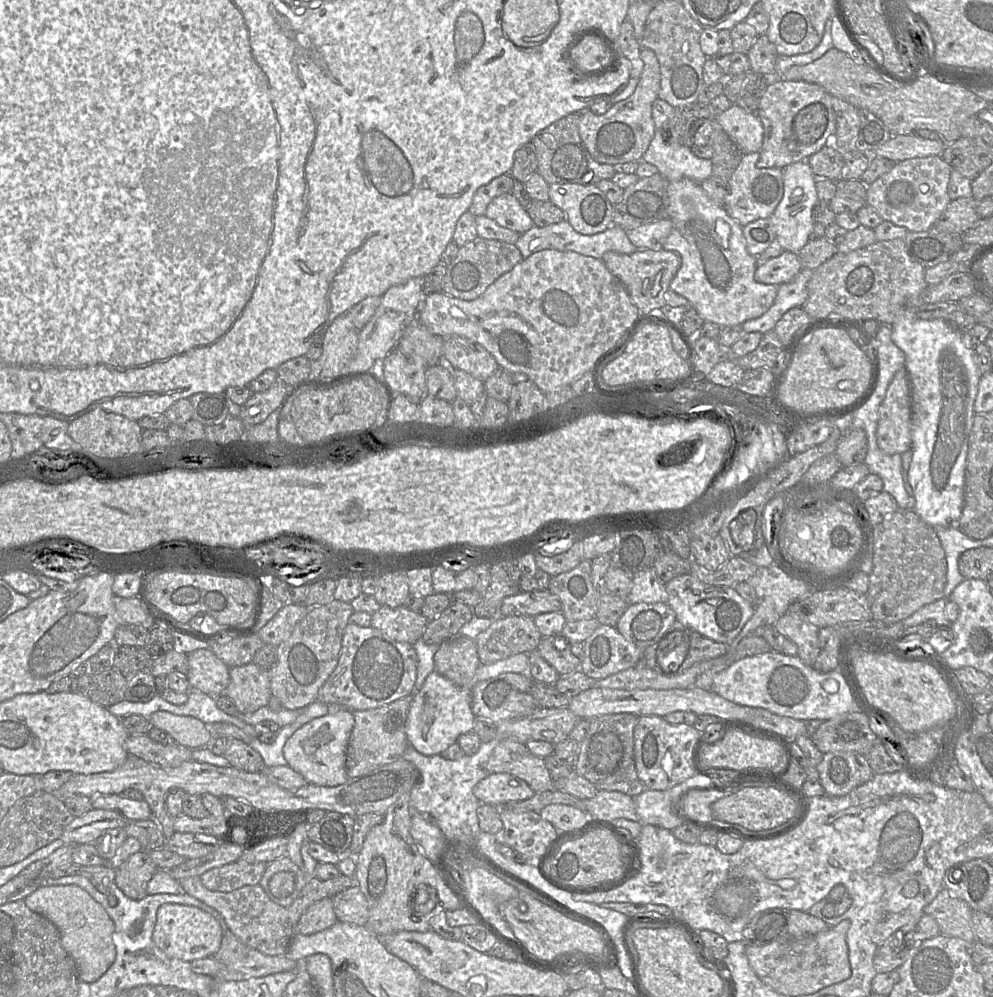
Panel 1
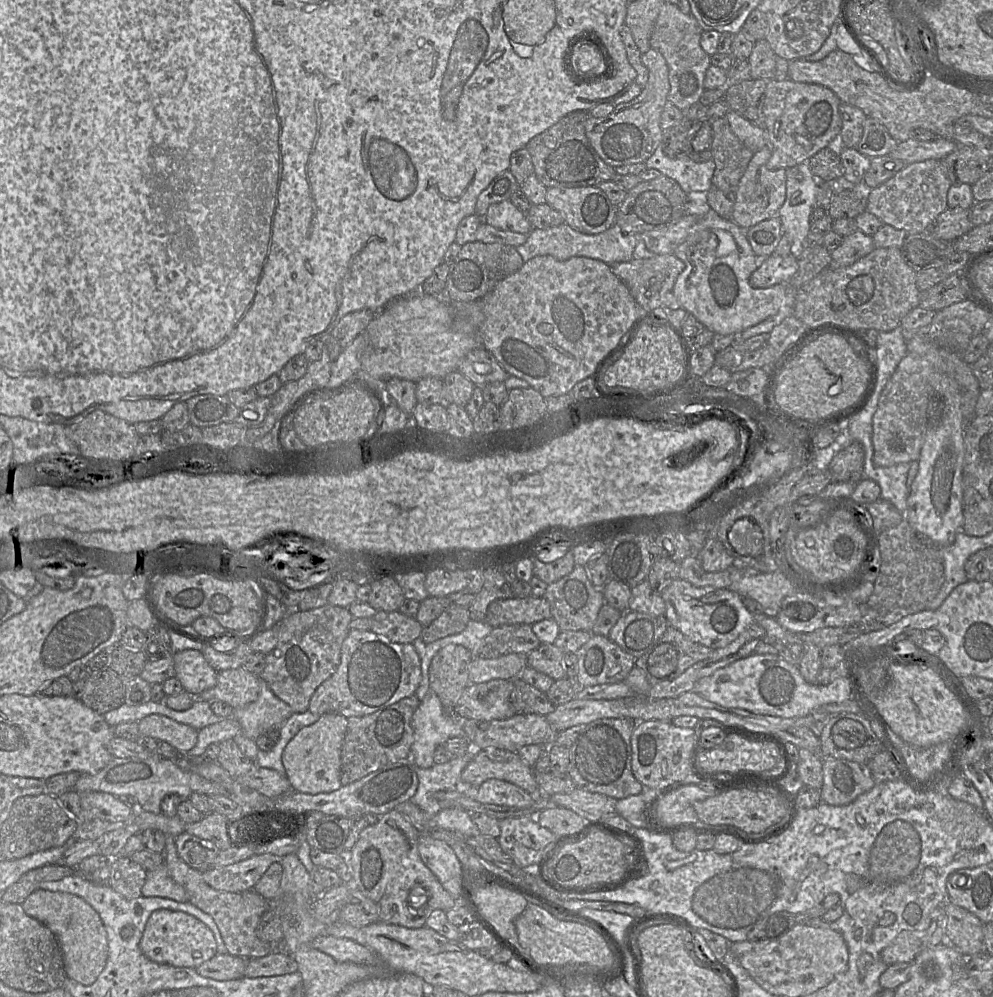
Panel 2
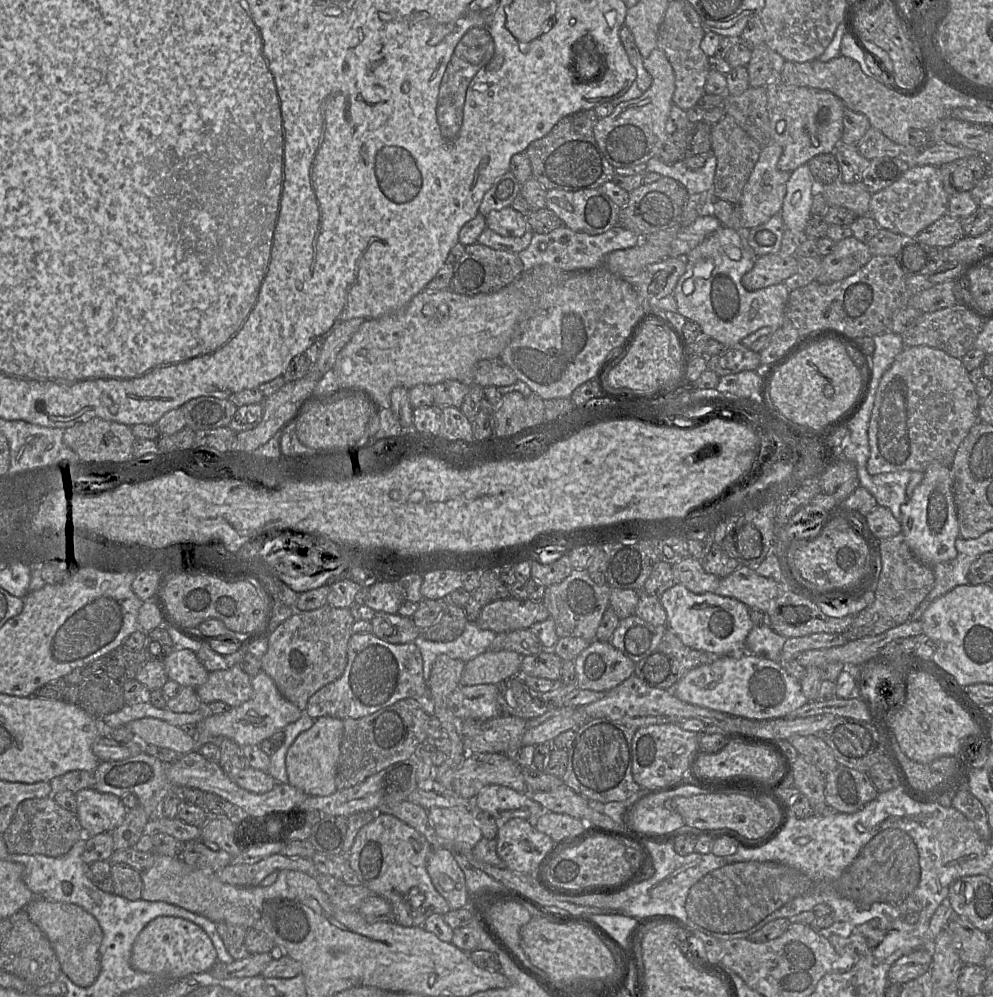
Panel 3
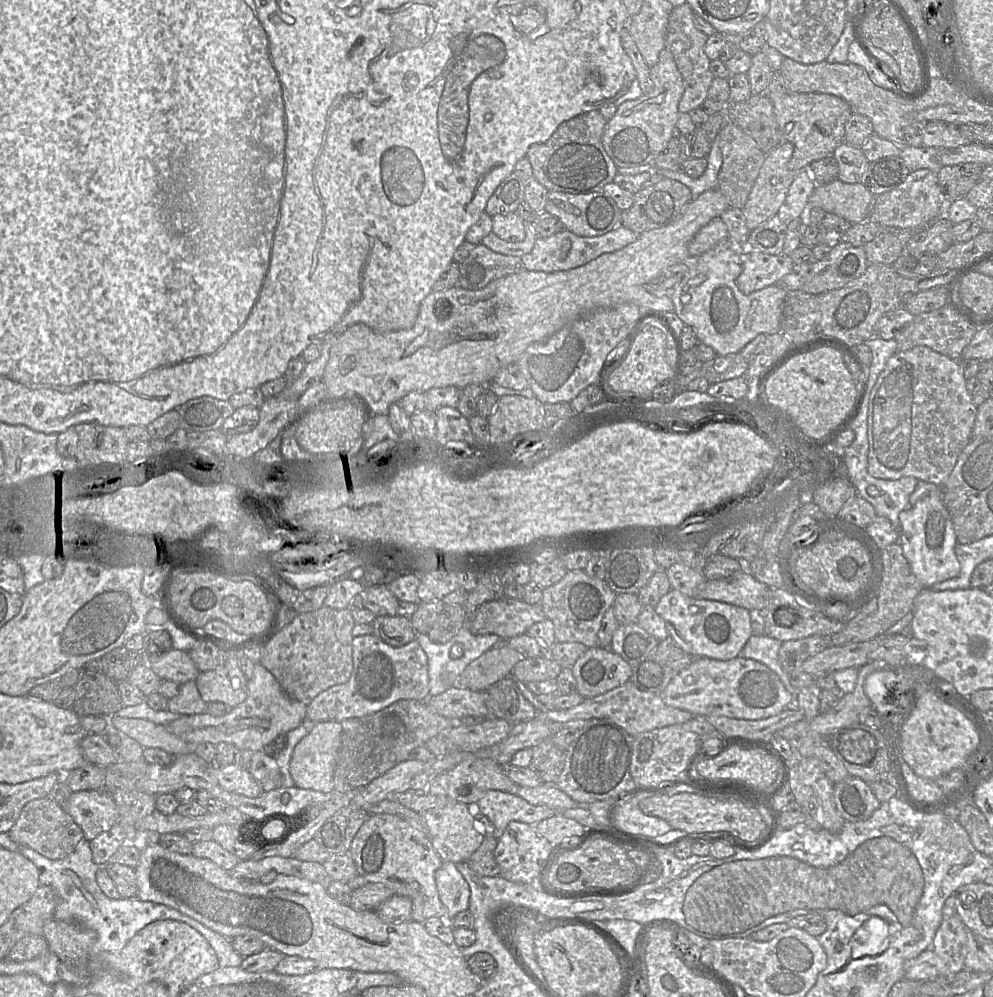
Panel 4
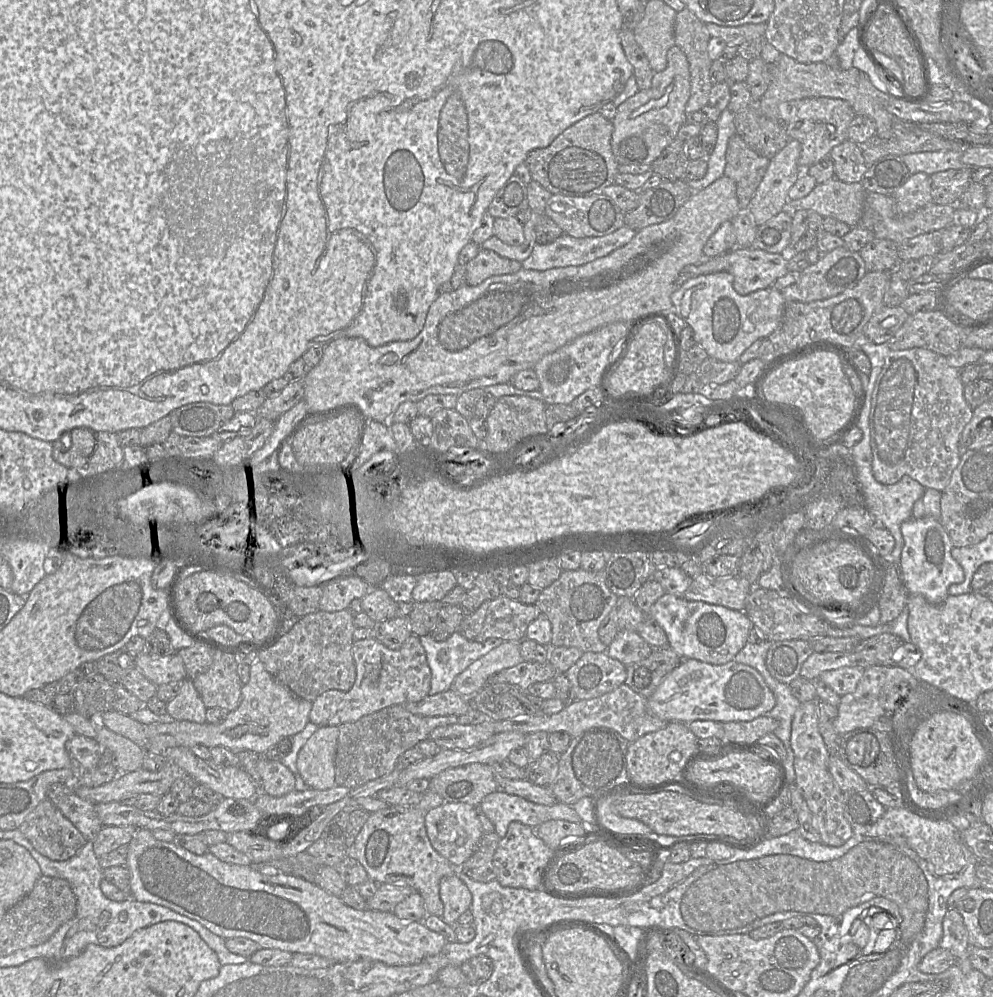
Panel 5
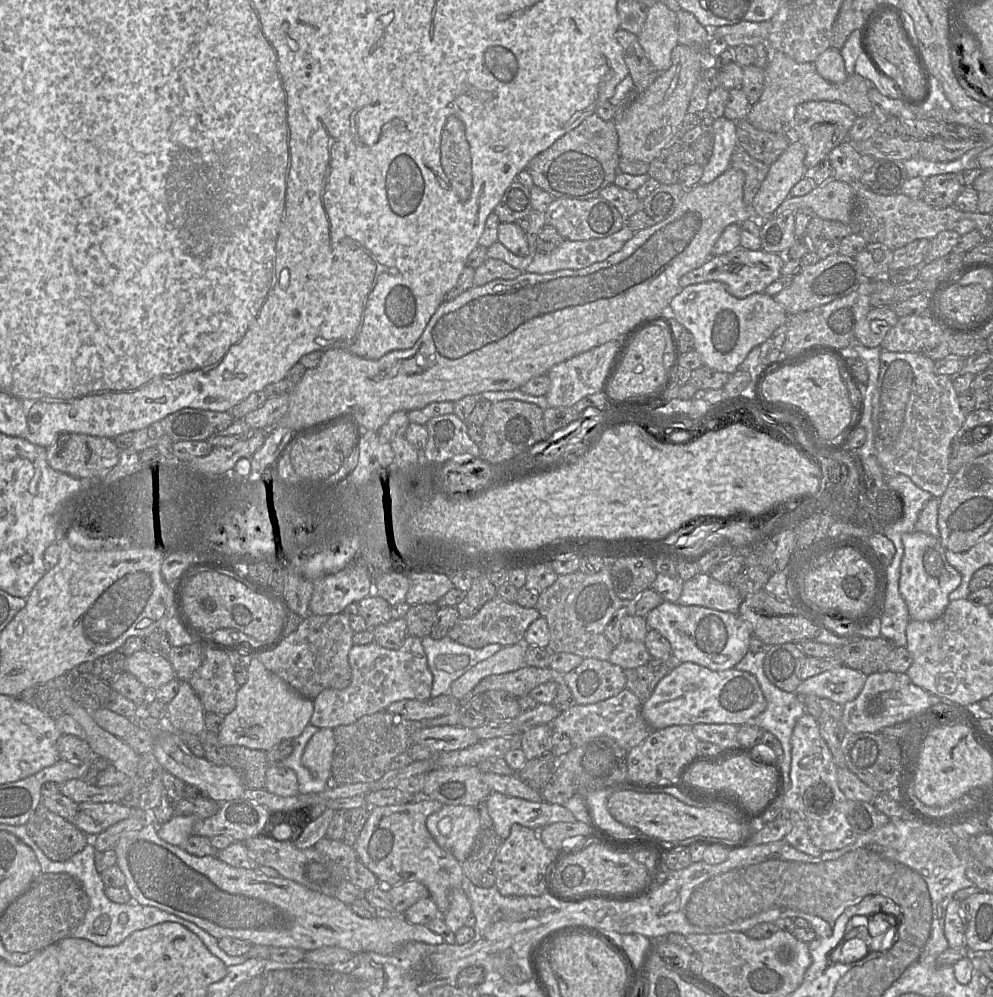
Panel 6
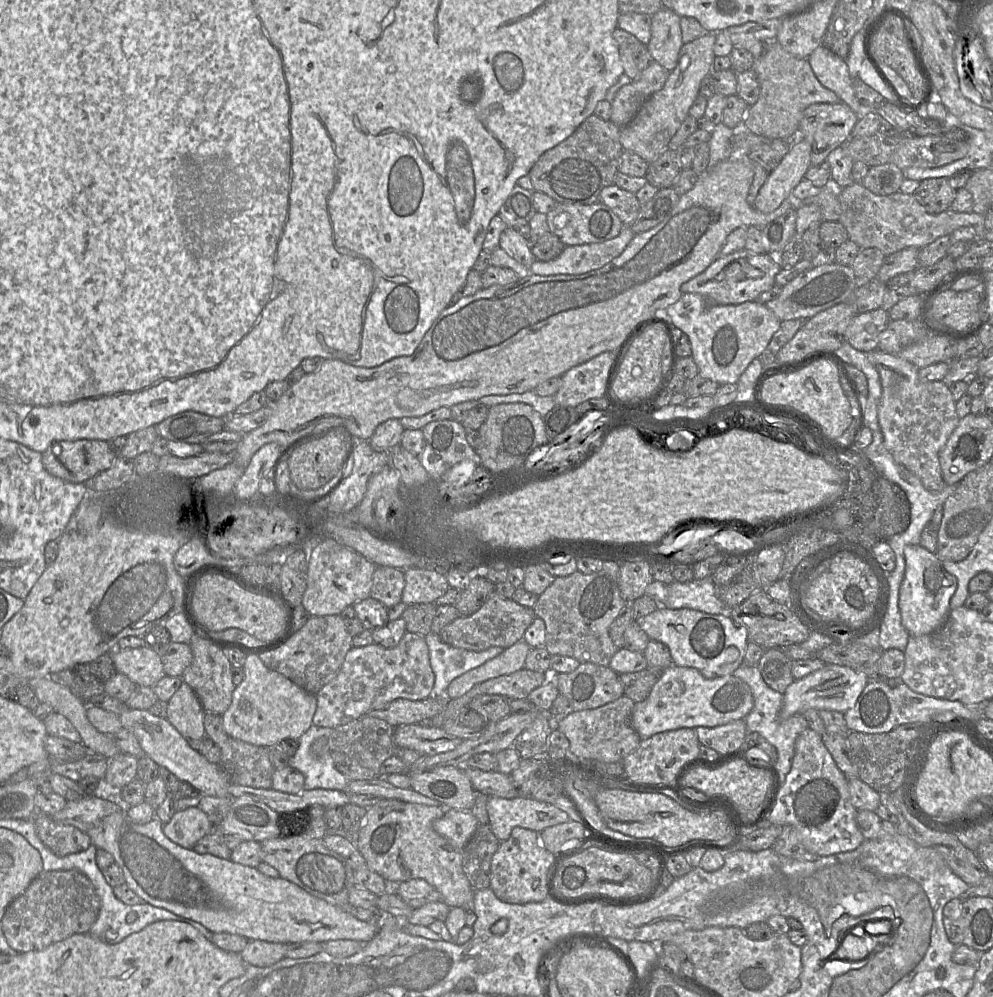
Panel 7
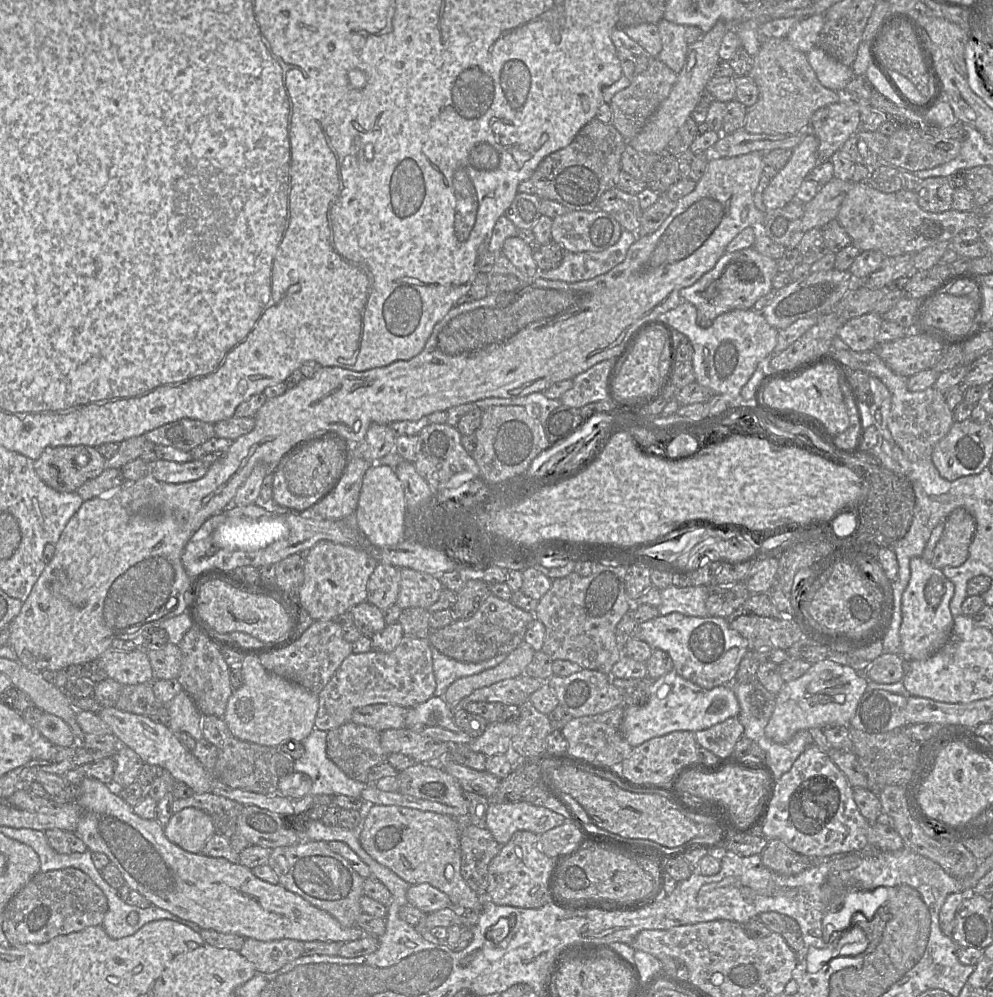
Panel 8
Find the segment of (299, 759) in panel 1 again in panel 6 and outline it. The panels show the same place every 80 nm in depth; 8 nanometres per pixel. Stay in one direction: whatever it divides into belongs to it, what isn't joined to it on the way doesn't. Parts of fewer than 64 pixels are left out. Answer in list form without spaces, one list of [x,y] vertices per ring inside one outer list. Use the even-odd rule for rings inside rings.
[[[322,728],[307,743],[301,762],[313,777],[331,782],[334,749],[333,729]]]

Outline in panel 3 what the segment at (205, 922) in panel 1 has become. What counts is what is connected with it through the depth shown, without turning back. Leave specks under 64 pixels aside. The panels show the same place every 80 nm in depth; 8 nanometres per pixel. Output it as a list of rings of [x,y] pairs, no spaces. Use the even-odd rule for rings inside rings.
[[[159,916],[148,922],[136,937],[130,957],[133,969],[164,981],[207,972],[216,962],[216,950],[206,932],[193,922],[174,916]]]

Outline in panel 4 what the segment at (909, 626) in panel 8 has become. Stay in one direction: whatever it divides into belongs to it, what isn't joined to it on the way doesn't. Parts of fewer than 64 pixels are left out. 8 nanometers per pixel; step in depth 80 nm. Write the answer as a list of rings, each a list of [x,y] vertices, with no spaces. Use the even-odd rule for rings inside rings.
[[[942,487],[941,493],[929,494],[921,498],[914,506],[903,510],[899,515],[901,531],[899,541],[903,554],[907,559],[913,574],[924,588],[931,588],[935,583],[955,578],[960,573],[960,563],[955,554],[957,537],[953,527],[950,514],[943,501]]]

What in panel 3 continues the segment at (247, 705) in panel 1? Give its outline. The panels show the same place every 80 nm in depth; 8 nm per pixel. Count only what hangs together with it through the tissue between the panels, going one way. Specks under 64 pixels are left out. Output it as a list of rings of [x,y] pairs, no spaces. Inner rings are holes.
[[[236,664],[225,670],[209,672],[206,682],[195,690],[203,705],[223,702],[232,708],[250,699],[251,679],[240,665]]]

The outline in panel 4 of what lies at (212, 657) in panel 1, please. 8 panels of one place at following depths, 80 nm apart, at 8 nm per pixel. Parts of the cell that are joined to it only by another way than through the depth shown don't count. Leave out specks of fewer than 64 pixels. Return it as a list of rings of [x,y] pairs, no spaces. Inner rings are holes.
[[[171,649],[158,658],[145,661],[162,681],[172,681],[179,685],[195,681],[200,673],[188,651]]]

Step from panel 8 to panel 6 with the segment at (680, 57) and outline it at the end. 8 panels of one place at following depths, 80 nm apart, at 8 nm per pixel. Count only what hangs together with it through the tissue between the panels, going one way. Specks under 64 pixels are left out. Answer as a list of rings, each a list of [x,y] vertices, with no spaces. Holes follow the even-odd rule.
[[[658,1],[647,8],[647,17],[638,41],[657,72],[671,66],[672,50],[678,43],[677,12]]]

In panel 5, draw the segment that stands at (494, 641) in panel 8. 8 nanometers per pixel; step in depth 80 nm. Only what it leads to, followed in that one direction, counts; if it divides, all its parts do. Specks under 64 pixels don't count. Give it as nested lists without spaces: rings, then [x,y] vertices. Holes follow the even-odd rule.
[[[499,595],[483,602],[472,614],[464,615],[457,631],[475,642],[483,642],[489,638],[522,641],[526,638],[529,624],[540,614],[536,605]]]

